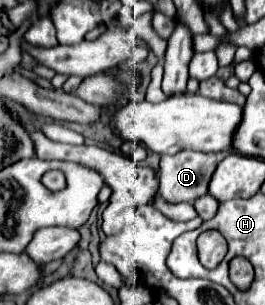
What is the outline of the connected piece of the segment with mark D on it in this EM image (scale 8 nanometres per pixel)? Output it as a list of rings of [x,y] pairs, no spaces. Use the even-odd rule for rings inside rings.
[[[180,151],[176,155],[162,155],[160,197],[168,203],[194,203],[208,193],[208,183],[216,165],[228,155],[230,151]]]

